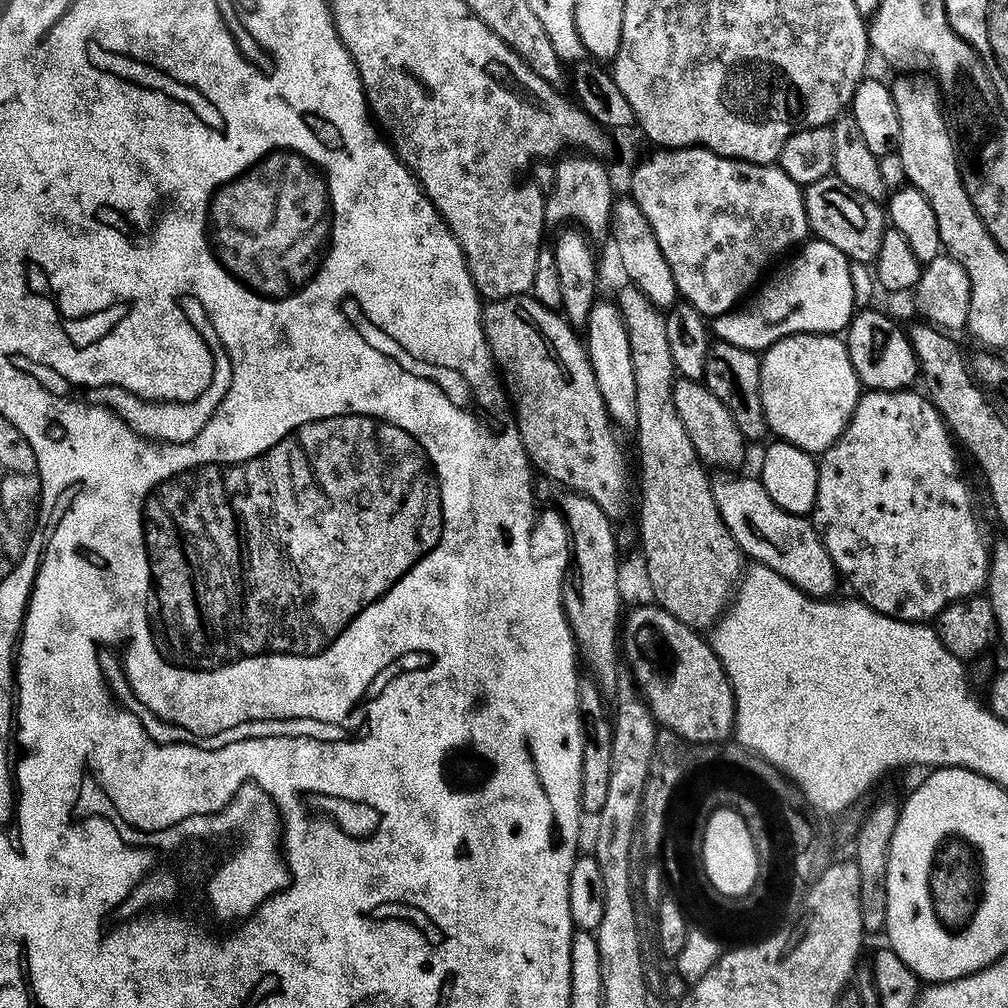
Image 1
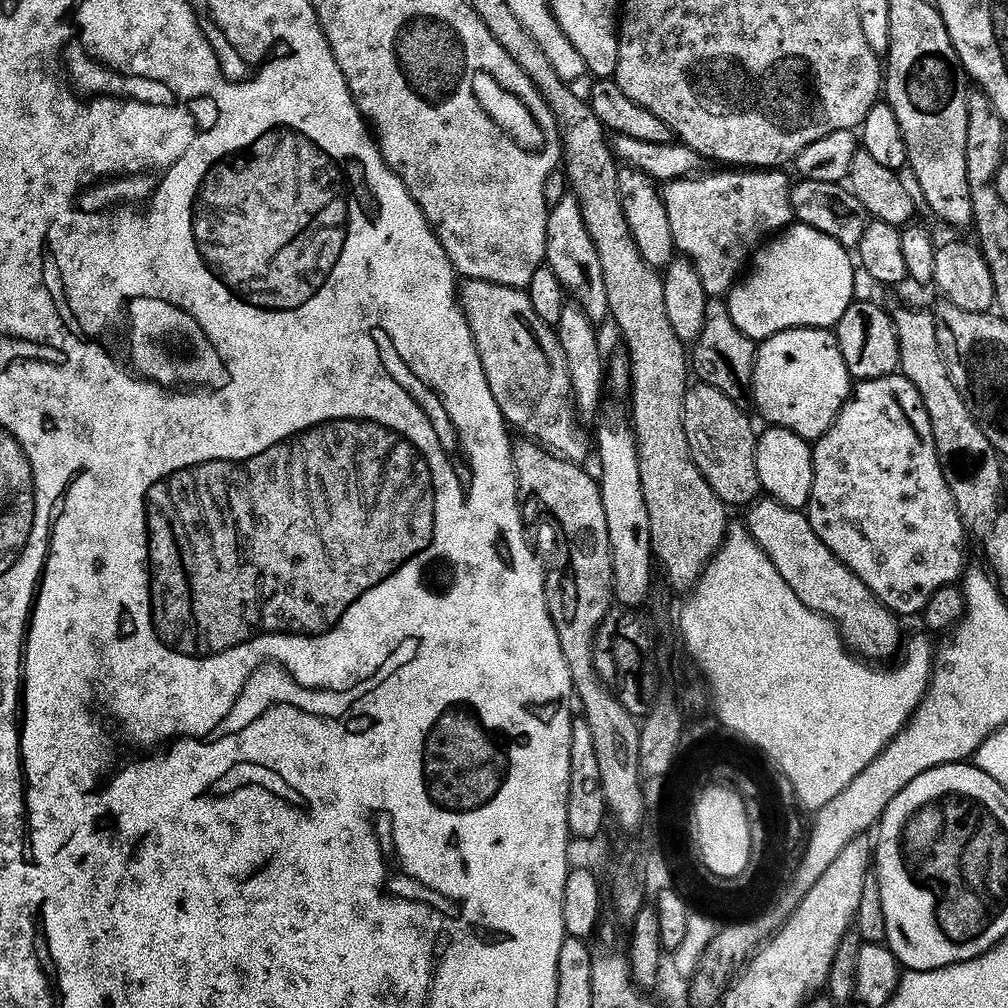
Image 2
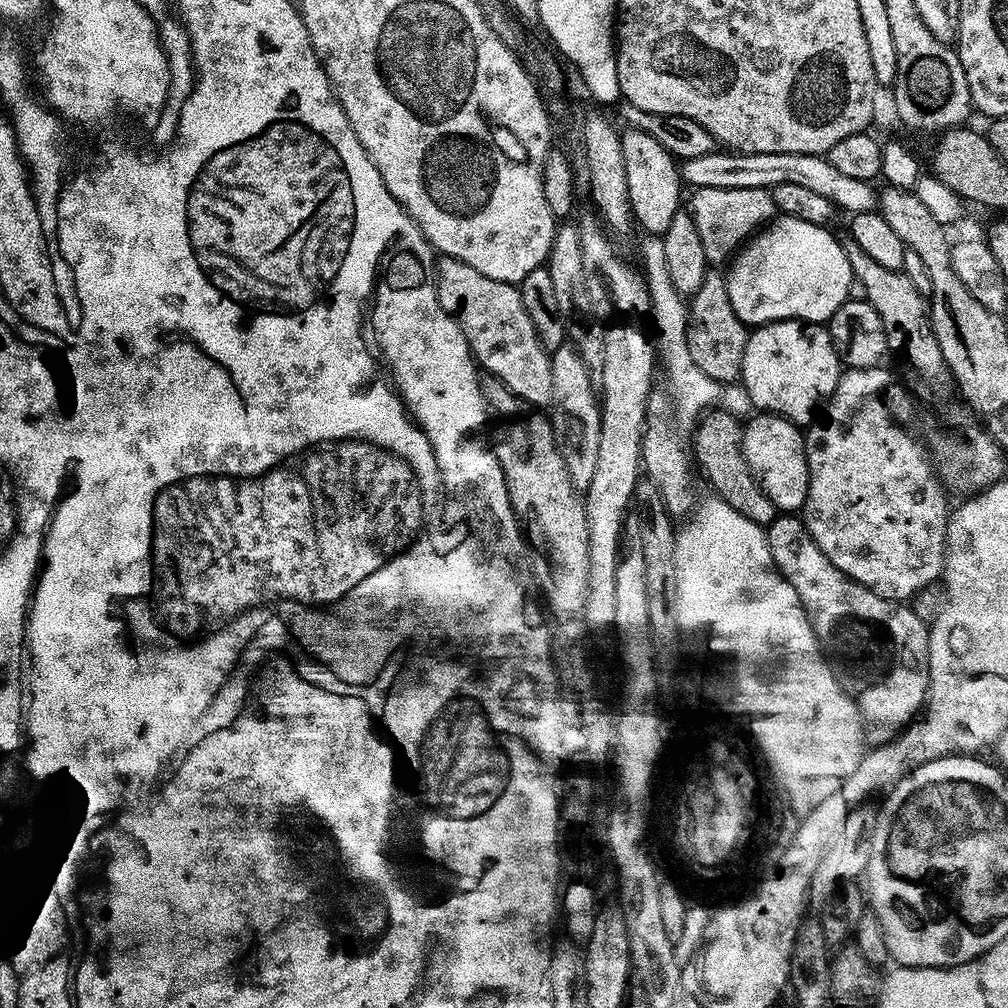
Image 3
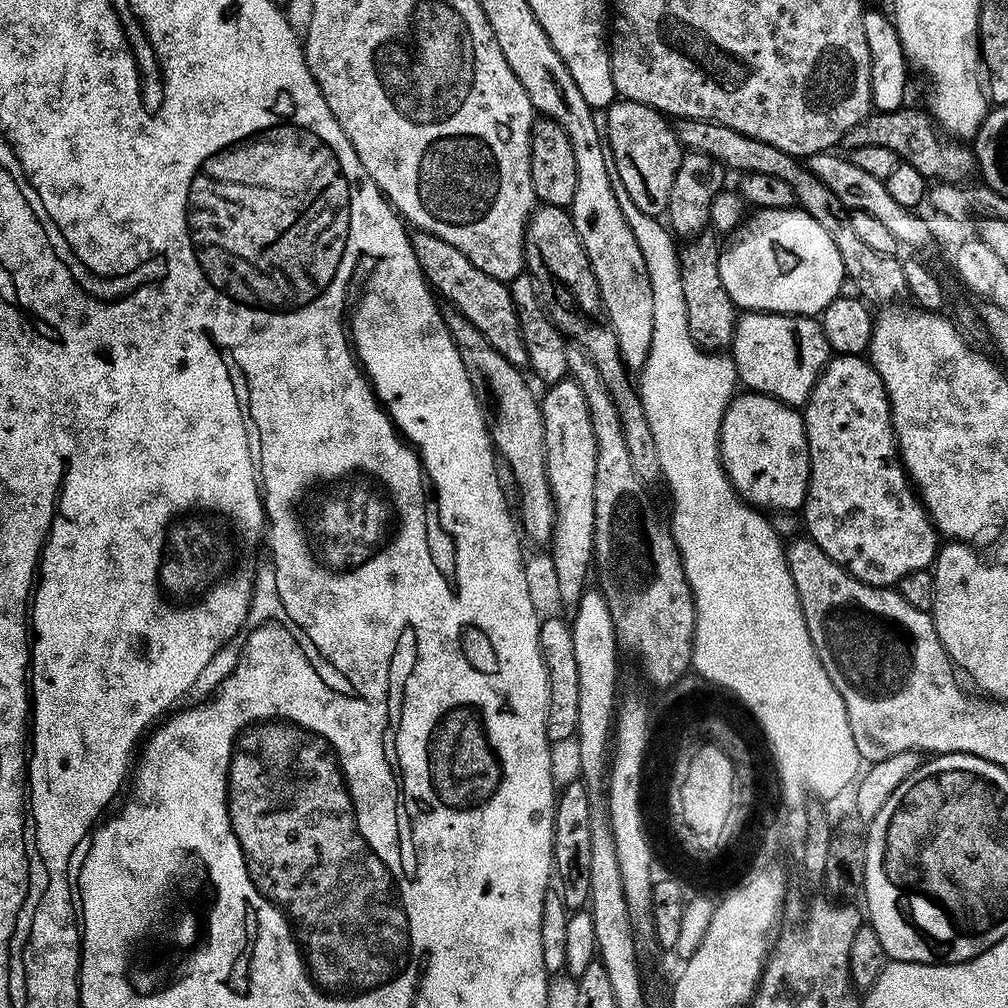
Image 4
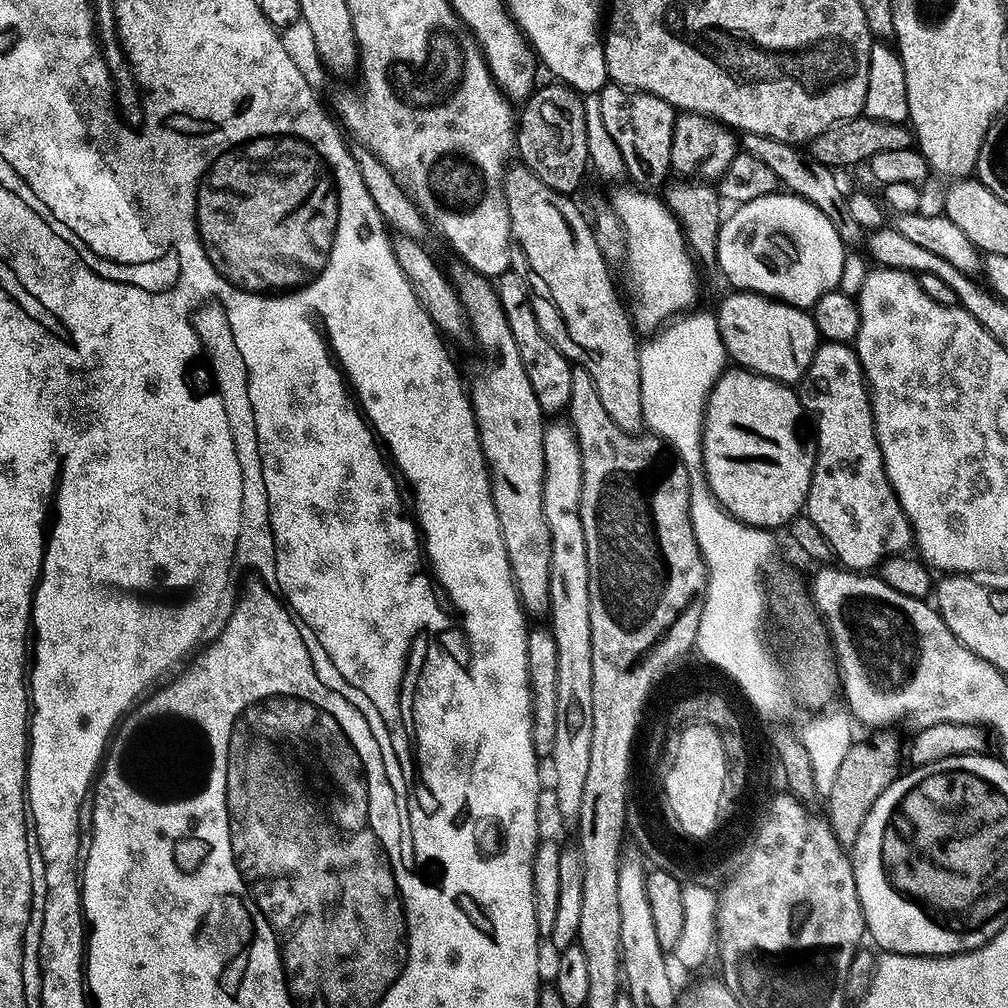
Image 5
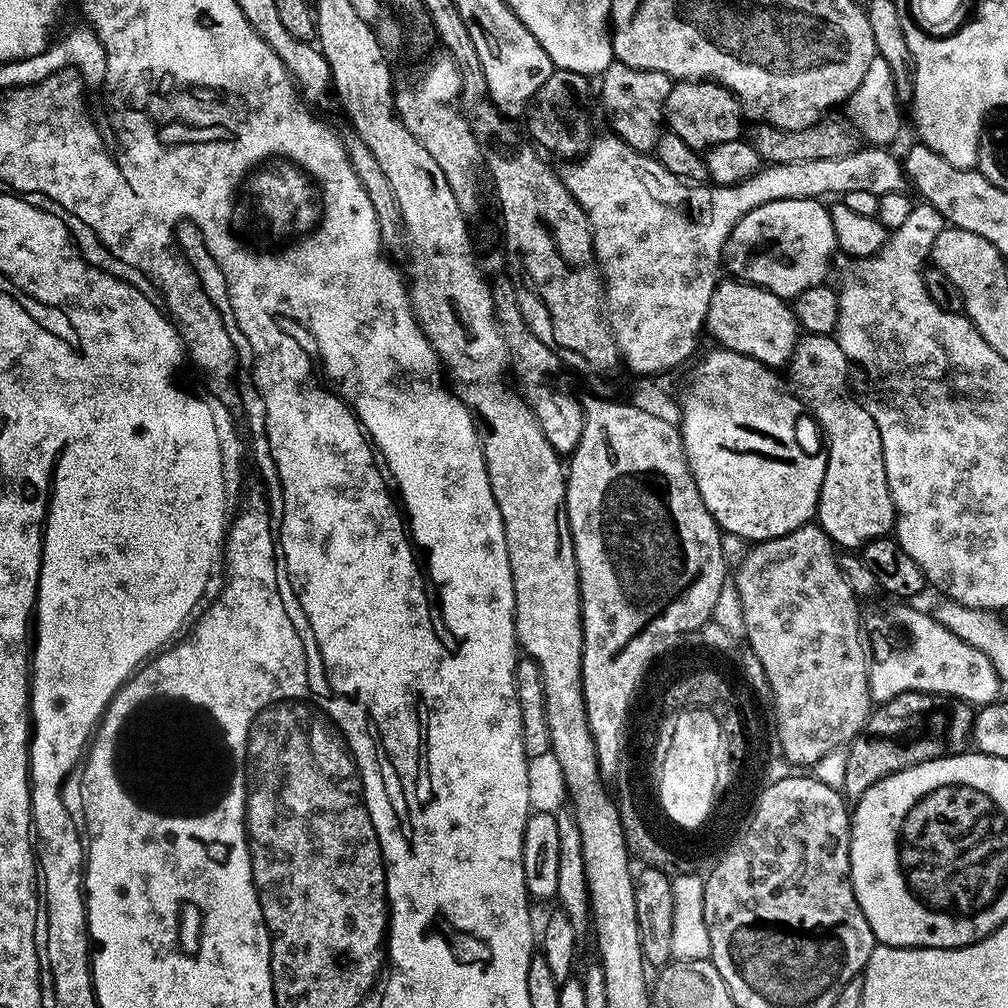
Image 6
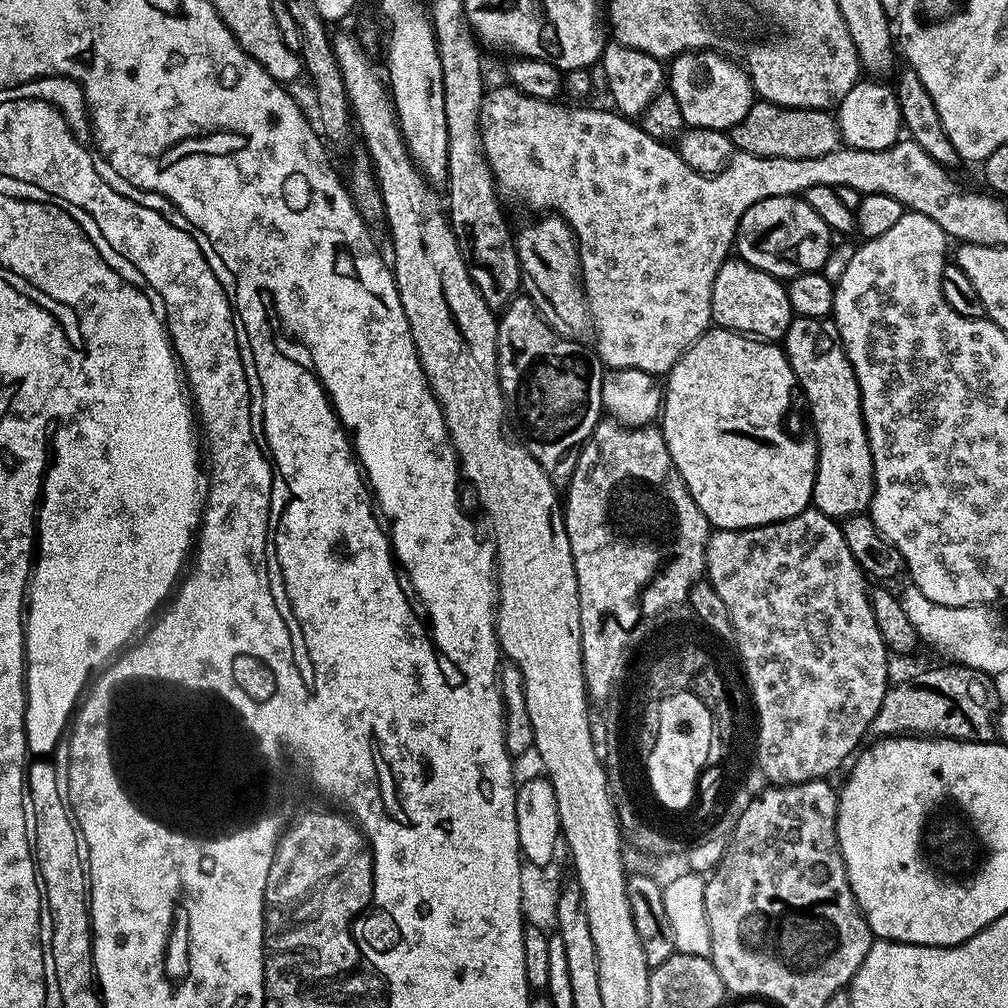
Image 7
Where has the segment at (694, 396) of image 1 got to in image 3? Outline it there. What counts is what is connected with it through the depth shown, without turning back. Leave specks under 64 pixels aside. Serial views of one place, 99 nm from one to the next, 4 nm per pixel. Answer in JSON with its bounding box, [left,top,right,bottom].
[692,408,776,528]

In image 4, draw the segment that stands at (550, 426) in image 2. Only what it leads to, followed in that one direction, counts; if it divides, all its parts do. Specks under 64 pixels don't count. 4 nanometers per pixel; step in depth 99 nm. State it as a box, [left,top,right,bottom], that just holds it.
[410,230,527,366]

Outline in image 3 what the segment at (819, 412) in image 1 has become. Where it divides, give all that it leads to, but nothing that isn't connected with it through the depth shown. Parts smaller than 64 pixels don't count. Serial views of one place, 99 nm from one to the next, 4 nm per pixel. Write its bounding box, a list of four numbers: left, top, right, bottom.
[739,320,841,426]

